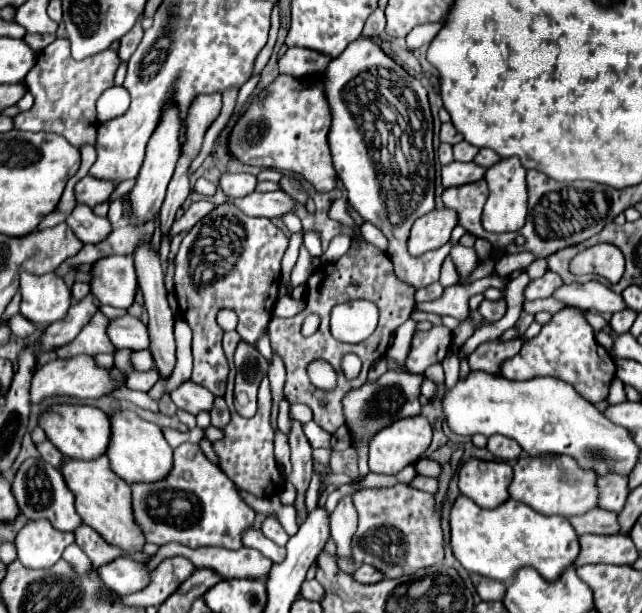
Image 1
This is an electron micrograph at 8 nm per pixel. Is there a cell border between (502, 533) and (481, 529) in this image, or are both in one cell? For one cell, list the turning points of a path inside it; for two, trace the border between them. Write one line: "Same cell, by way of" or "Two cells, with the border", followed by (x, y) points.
Same cell, by way of (492, 531)

